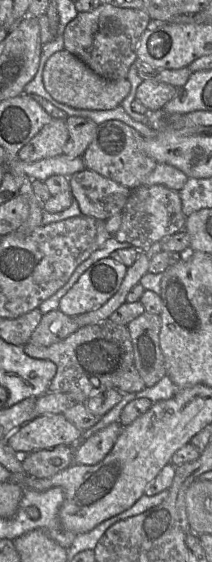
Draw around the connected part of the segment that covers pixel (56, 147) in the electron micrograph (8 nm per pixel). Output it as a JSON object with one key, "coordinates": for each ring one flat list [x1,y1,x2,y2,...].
{"coordinates":[[53,118,18,152,18,158,24,162,36,162,42,159,60,156,69,138,65,119]]}

